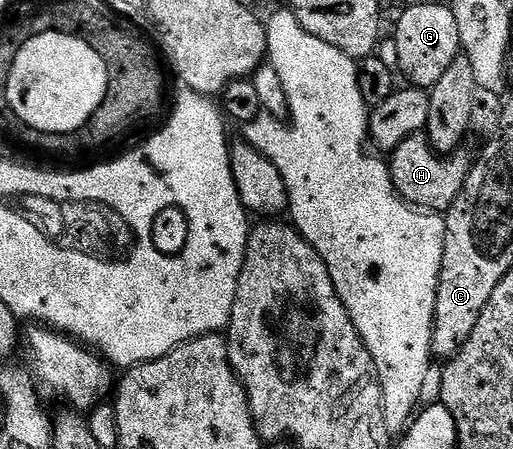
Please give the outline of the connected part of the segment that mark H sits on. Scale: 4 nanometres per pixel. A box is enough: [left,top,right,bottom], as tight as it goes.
[387,133,474,213]

